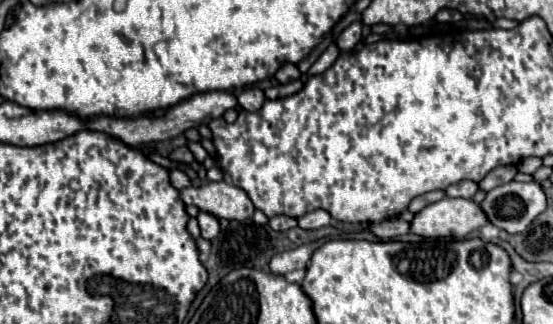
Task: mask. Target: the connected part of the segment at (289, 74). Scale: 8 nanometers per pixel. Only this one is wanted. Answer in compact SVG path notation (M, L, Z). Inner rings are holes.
M285 64L285 66L281 66L281 70L277 70L277 74L275 74L275 78L277 78L279 82L283 82L283 84L287 84L287 82L291 82L291 80L297 80L299 76L301 76L301 72L297 70L295 64Z

